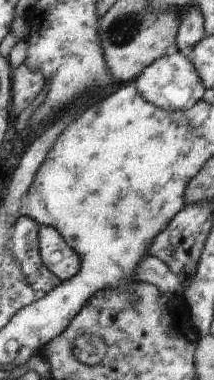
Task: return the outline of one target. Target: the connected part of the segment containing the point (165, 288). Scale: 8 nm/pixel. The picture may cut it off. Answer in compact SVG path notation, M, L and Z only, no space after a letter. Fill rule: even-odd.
M147 256L135 268L131 282L147 282L160 291L178 294L184 292L181 279L157 257Z

